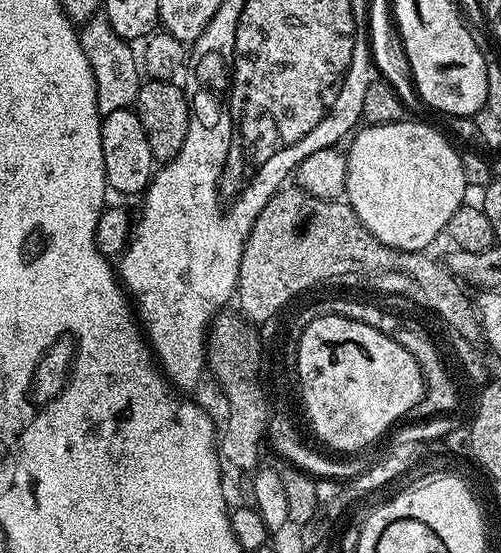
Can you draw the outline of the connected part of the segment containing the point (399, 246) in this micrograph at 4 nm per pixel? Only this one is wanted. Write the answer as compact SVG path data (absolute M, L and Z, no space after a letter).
M407 118L395 124L371 124L363 127L363 132L358 130L353 133L352 139L349 141L349 144L351 143L350 148L348 147L348 151L346 152L346 165L348 166L346 194L344 197L346 203L355 211L359 222L383 243L384 246L394 248L400 252L421 252L429 249L429 244L438 235L441 237L445 233L446 223L452 218L452 214L456 214L456 210L462 207L464 201L467 199L466 195L468 195L466 179L464 178L464 166L462 165L462 157L459 149L454 149L436 129L429 128L426 124L417 124L414 120L417 119Z

